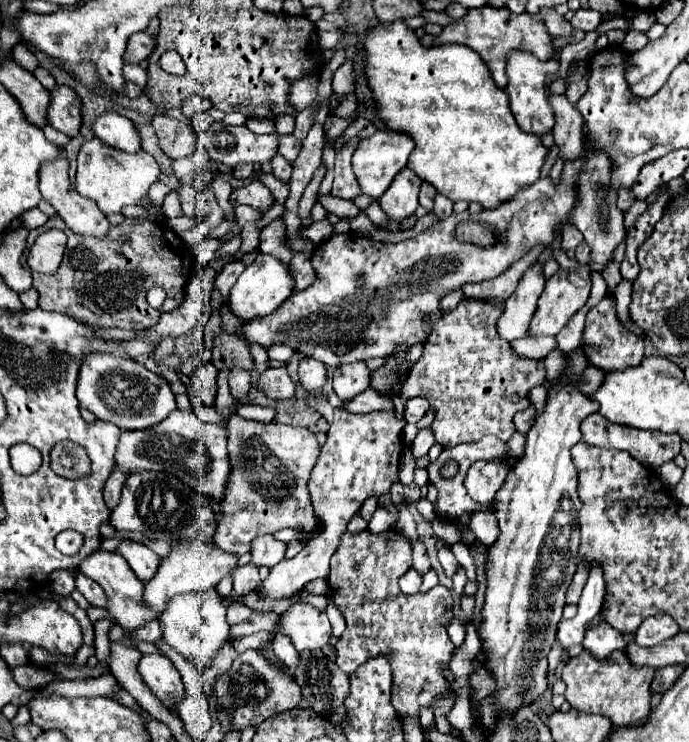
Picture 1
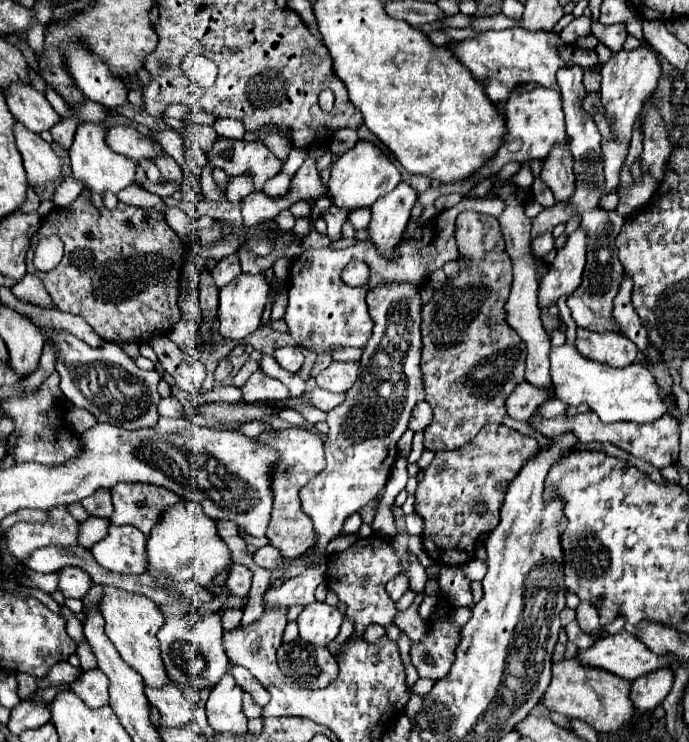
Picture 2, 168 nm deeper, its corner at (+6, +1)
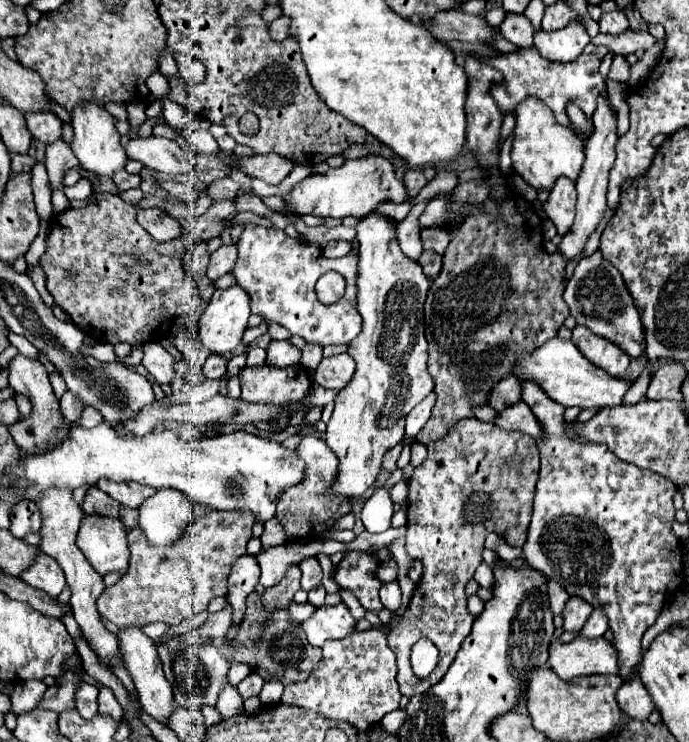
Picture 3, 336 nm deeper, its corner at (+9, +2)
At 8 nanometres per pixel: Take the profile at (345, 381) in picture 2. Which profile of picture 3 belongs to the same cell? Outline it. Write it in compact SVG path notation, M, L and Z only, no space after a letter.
M348 353L324 357L314 371L314 383L324 389L340 391L354 373L354 359Z

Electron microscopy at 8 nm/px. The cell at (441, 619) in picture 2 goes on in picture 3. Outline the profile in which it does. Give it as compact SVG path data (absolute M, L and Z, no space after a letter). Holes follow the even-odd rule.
M474 417L458 421L442 439L428 445L428 457L408 479L406 511L406 553L412 559L418 559L424 571L406 613L400 623L388 631L388 647L396 653L396 679L402 695L420 695L440 681L452 665L462 641L468 637L476 617L468 611L464 589L482 563L486 535L498 533L512 547L524 545L532 517L538 467L540 457L532 437L526 433L514 435L502 431L494 423L484 423ZM422 637L430 639L440 651L436 669L424 679L416 677L410 667L410 649Z

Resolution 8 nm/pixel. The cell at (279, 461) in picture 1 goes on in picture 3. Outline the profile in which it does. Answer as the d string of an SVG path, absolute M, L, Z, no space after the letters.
M302 437L300 445L298 445L298 457L306 461L306 477L300 485L288 489L280 501L278 501L278 509L276 509L276 517L280 519L280 523L284 525L284 529L288 531L290 539L302 539L302 537L312 537L312 539L320 539L322 535L326 535L332 529L332 523L336 519L340 519L342 515L352 511L352 503L342 495L332 495L330 487L332 481L336 479L338 473L338 461L332 453L332 449L328 449L326 441L318 439L318 437Z

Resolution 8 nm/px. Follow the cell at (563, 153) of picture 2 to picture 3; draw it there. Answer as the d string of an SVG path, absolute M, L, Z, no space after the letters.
M560 177L544 207L548 217L554 221L560 237L564 237L564 233L568 233L574 223L574 207L576 207L576 183L568 181L566 177Z

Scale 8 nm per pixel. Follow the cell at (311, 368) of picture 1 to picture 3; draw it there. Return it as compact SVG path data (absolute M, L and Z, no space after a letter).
M270 341L266 353L266 361L276 367L288 367L300 361L300 349L294 347L290 341Z

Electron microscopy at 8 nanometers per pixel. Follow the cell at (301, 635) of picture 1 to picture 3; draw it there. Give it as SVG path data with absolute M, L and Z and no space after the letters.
M344 603L334 607L320 607L316 613L302 623L308 641L314 647L322 647L328 639L344 639L356 629L356 619L350 615Z

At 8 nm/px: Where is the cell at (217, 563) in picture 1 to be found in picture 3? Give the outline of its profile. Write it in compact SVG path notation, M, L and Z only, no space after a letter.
M160 489L140 505L140 529L152 545L172 545L190 521L190 499L176 489Z

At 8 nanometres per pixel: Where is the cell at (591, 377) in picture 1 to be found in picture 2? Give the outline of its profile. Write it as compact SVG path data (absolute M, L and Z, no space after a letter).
M521 382L507 398L507 414L513 420L527 422L545 400L553 400L553 398L555 398L553 388L547 390L547 388L533 386L529 382Z

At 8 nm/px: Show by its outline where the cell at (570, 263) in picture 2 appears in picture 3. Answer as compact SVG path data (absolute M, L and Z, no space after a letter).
M600 97L596 113L592 117L592 123L594 123L594 133L584 143L584 155L586 157L584 157L582 173L580 173L580 177L576 181L576 191L578 191L576 219L574 219L574 225L572 225L570 233L566 237L562 237L562 243L560 243L560 253L568 261L572 261L578 255L582 255L586 239L590 237L590 233L596 229L596 225L600 223L600 219L604 215L608 175L610 175L610 169L612 169L612 161L616 159L616 149L614 149L614 145L618 141L618 135L616 135L616 113L610 109L610 101L608 99Z

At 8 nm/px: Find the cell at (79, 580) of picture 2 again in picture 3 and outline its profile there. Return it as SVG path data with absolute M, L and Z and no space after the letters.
M38 553L34 557L34 563L28 569L24 569L24 573L20 577L22 577L24 583L28 583L36 589L42 589L52 597L58 597L60 591L66 587L64 571L46 553Z

